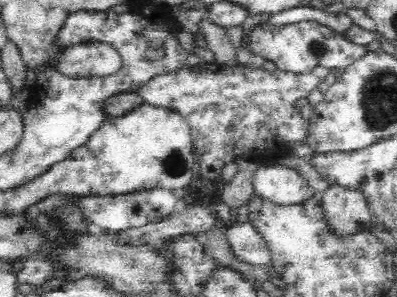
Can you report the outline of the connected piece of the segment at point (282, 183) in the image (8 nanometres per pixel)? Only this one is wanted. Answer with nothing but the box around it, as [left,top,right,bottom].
[253,162,317,205]

